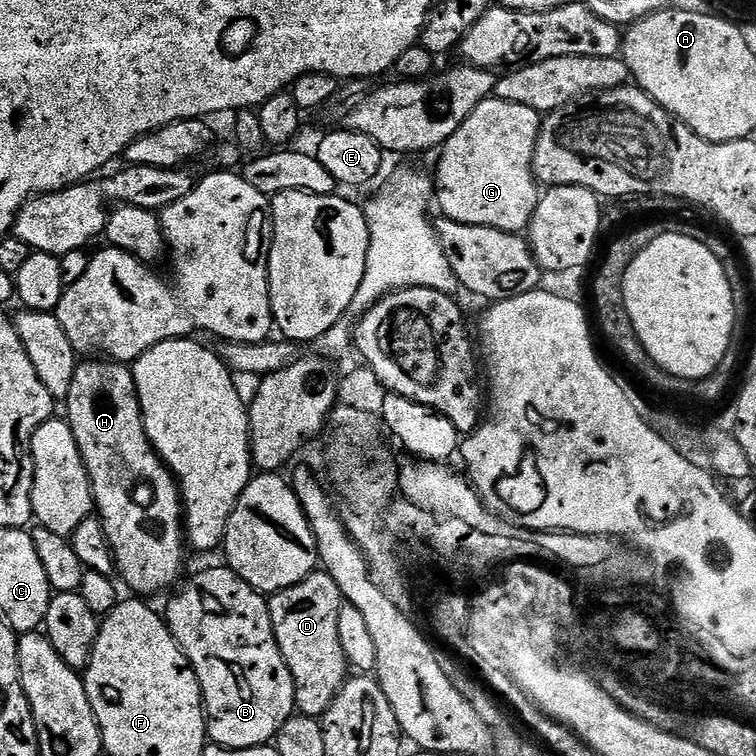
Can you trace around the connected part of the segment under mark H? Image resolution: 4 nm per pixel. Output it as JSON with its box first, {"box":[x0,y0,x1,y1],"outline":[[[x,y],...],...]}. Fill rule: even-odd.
{"box":[66,358,186,598],"outline":[[[92,358],[87,362],[77,363],[74,382],[70,382],[66,407],[68,407],[66,419],[78,442],[92,483],[94,508],[112,547],[119,579],[121,581],[124,579],[136,591],[133,593],[144,598],[152,598],[148,596],[166,591],[179,578],[180,571],[184,568],[184,548],[186,549],[184,506],[176,477],[164,465],[148,440],[131,367],[107,358]]]}

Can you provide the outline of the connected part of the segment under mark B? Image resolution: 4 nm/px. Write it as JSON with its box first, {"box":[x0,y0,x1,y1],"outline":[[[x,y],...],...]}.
{"box":[166,566,297,748],"outline":[[[227,566],[208,568],[188,580],[166,611],[168,628],[196,672],[204,695],[206,736],[221,748],[258,748],[275,741],[276,732],[297,711],[294,678],[278,650],[265,593],[255,592]]]}

